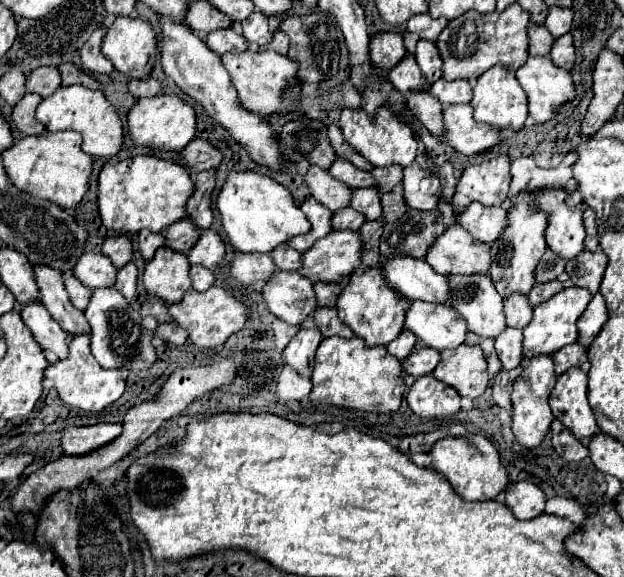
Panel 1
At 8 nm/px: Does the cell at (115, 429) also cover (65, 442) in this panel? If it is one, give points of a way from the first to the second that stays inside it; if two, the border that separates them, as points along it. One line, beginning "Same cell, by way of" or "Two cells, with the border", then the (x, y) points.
Same cell, by way of (90, 443)

